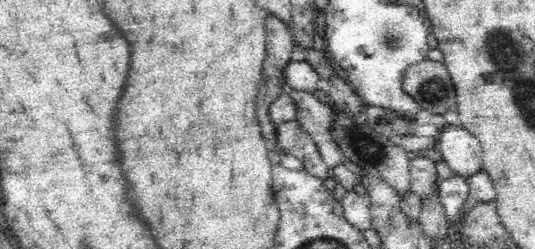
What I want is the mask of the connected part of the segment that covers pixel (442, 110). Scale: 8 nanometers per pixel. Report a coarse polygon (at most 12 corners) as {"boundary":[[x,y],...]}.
{"boundary":[[425,58],[406,70],[404,86],[436,115],[456,109],[442,62]]}

